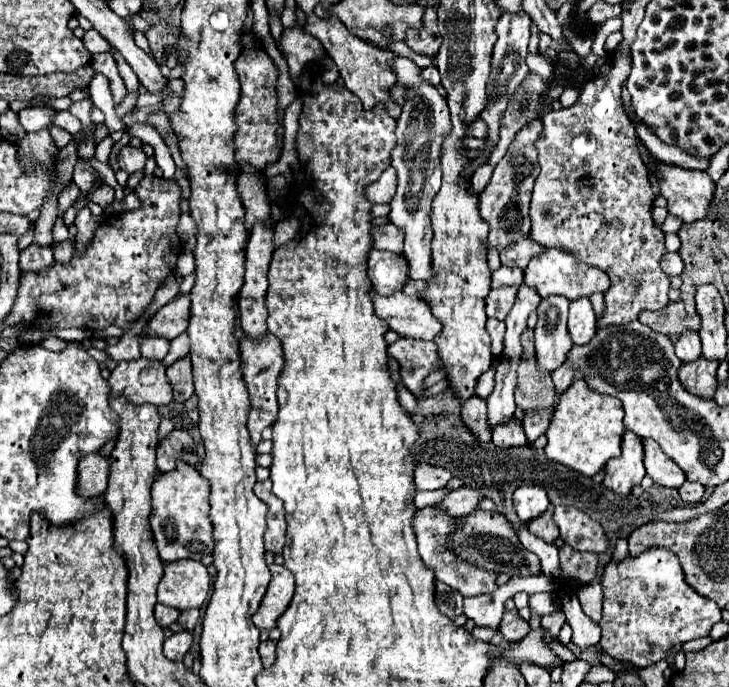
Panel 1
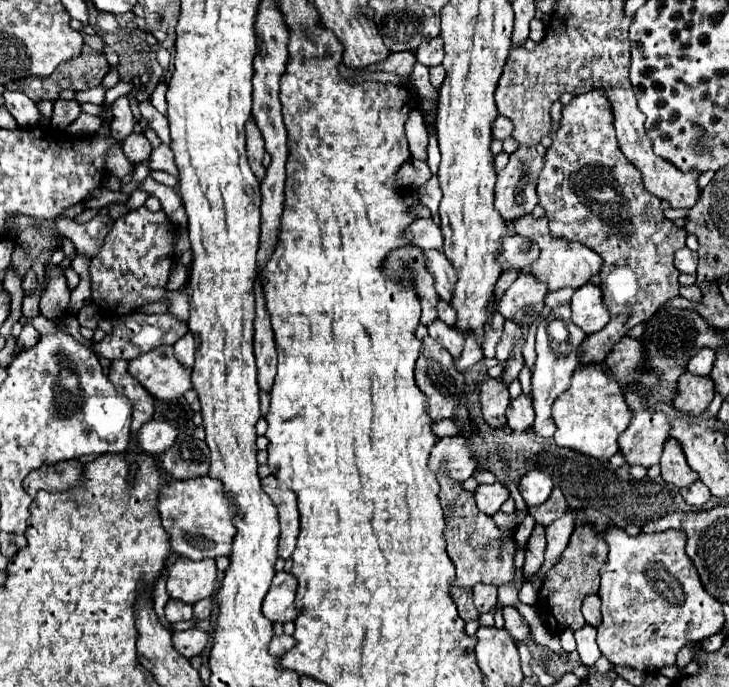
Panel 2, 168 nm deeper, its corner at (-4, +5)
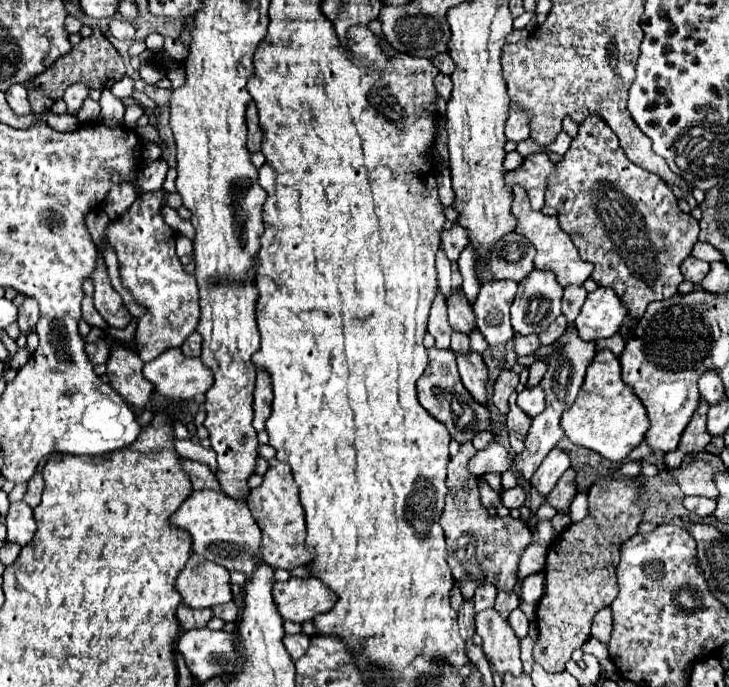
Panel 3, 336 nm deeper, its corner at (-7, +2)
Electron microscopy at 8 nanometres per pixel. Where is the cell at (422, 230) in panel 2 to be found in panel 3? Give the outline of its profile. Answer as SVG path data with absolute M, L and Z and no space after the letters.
M452 226L450 230L440 232L440 248L446 252L450 262L458 260L464 246L466 246L466 230L462 230L462 226Z

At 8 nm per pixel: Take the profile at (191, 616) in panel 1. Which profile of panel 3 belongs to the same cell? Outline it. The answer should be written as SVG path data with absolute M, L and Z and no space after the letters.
M228 602L228 604L218 604L212 608L216 618L222 618L224 622L234 622L238 616L238 606L236 602Z

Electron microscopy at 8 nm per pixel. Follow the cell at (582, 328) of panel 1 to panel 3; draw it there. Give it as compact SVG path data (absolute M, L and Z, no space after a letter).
M598 286L588 294L574 324L582 340L598 340L614 336L620 330L624 318L626 308L622 308L622 302L614 290Z

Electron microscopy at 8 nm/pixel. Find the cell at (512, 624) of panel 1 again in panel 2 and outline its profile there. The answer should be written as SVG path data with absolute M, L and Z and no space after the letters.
M503 607L503 619L505 619L505 629L515 641L525 641L529 639L529 625L521 617L521 613L513 607Z

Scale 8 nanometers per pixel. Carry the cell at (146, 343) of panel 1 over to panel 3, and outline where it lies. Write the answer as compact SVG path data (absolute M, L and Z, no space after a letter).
M162 192L140 194L136 198L136 202L116 222L108 224L108 232L106 232L108 244L114 248L114 252L118 256L118 270L120 270L120 280L122 280L124 288L132 294L132 298L140 306L148 308L148 312L139 319L135 332L136 350L142 362L150 362L152 358L156 358L164 350L168 350L172 346L180 346L188 338L188 334L196 330L196 324L200 318L196 282L194 282L192 274L184 272L184 268L182 268L182 264L174 252L176 234L162 220L160 206L162 206Z

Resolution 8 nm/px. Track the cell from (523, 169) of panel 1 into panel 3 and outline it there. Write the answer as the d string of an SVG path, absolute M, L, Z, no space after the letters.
M538 152L528 156L516 170L506 172L506 188L512 192L514 186L522 186L530 198L530 204L534 210L540 210L544 206L544 190L546 190L546 178L554 170L554 164L546 156L546 152Z

